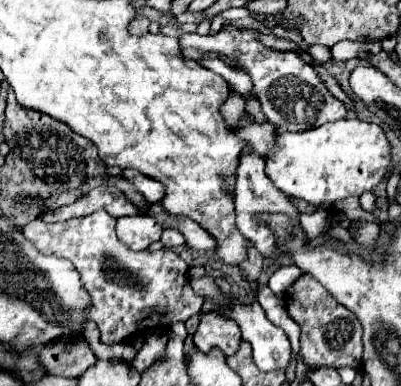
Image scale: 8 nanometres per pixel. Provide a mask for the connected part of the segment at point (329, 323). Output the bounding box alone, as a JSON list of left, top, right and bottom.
[285,274,361,368]

